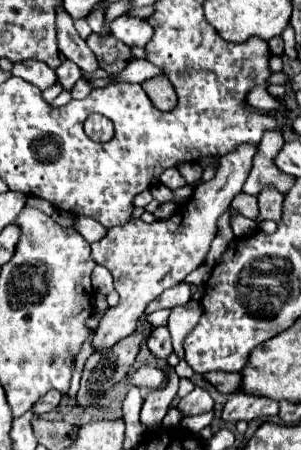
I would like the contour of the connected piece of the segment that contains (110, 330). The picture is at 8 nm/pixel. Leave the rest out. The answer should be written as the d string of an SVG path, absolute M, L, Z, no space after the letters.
M242 144L230 156L224 156L216 176L208 182L200 182L194 188L190 202L180 204L176 214L168 220L154 220L152 224L146 224L140 218L134 218L128 224L110 228L102 240L92 244L92 258L96 264L112 272L116 292L120 294L118 306L110 308L96 328L92 340L94 352L106 352L106 348L112 348L120 338L130 336L136 330L136 320L144 314L152 300L156 300L166 288L180 284L192 270L202 266L216 236L218 218L230 208L232 200L242 190L242 184L252 168L254 152L256 146Z

